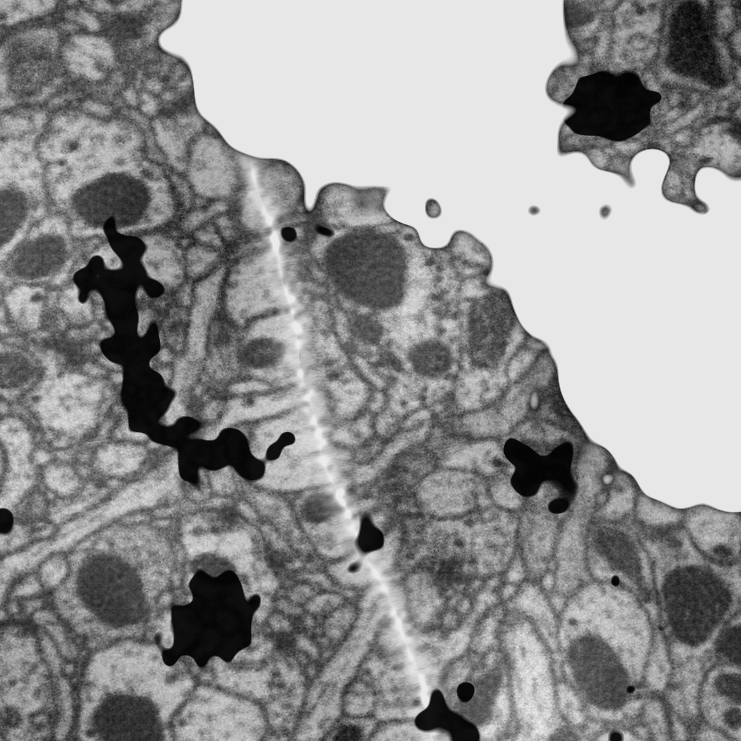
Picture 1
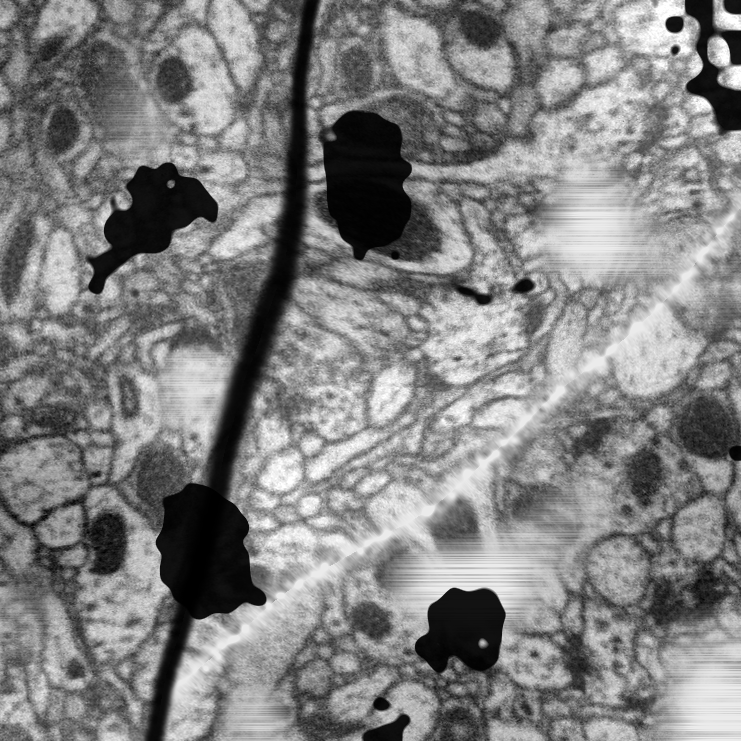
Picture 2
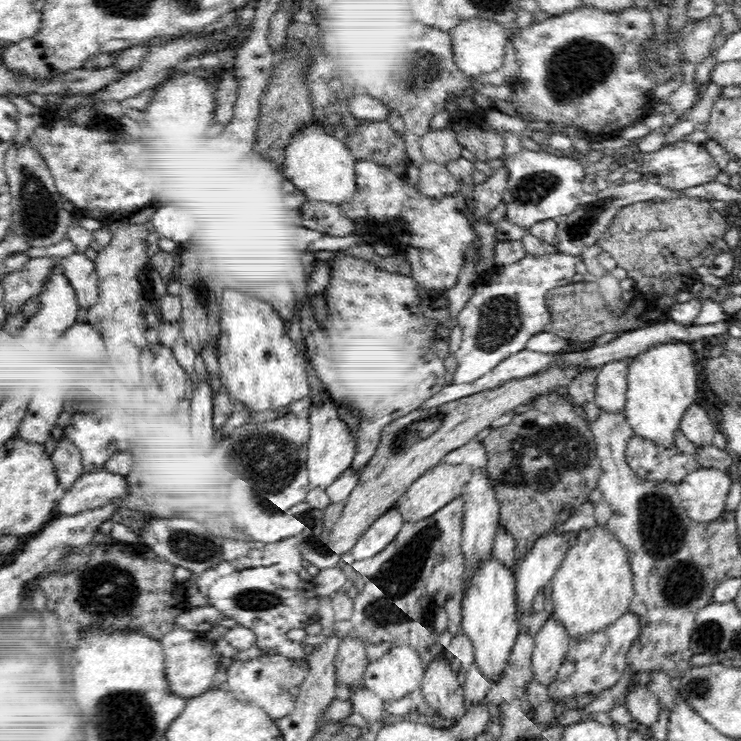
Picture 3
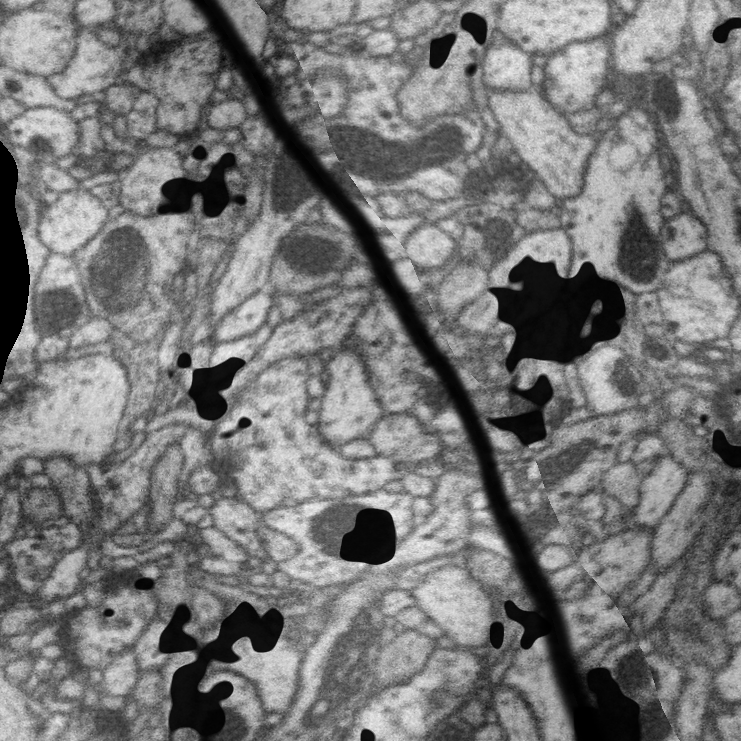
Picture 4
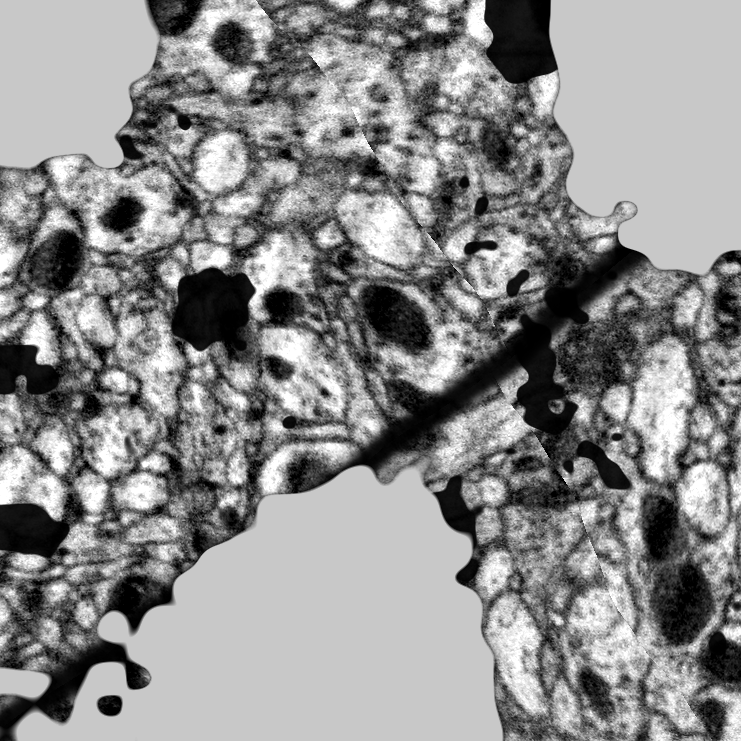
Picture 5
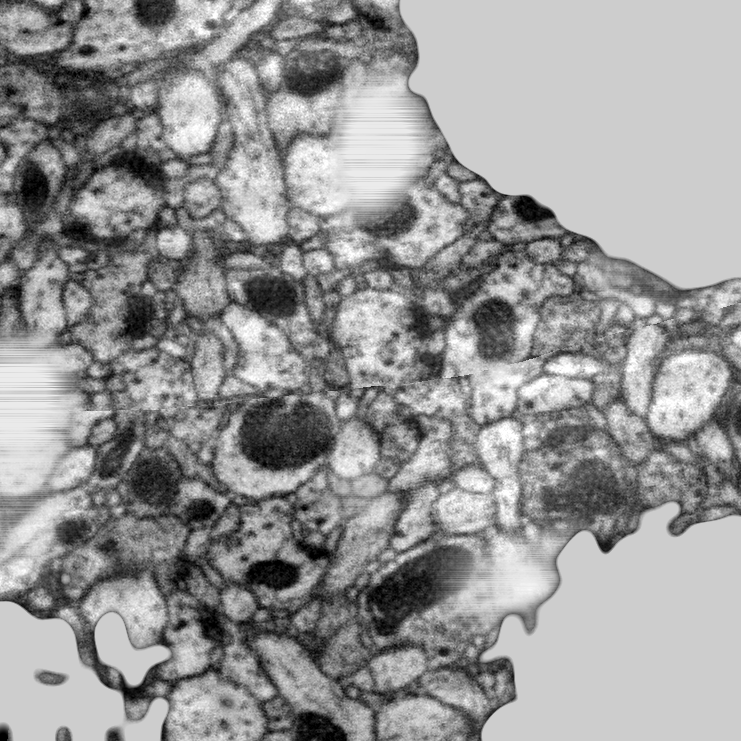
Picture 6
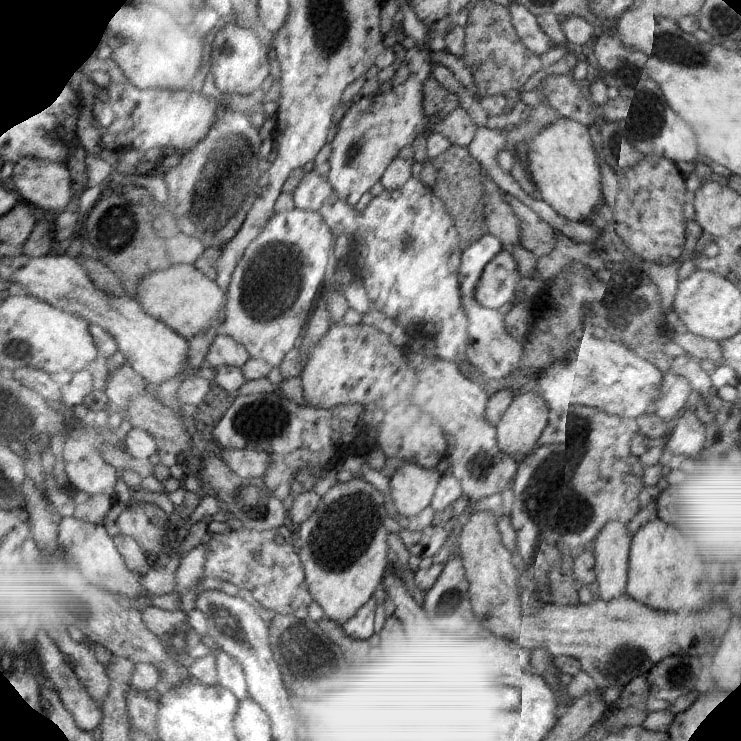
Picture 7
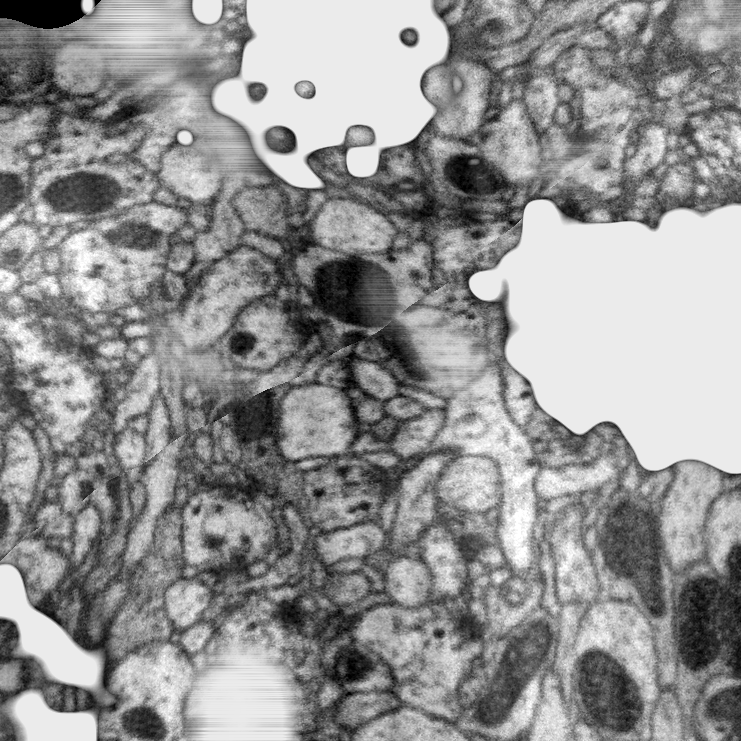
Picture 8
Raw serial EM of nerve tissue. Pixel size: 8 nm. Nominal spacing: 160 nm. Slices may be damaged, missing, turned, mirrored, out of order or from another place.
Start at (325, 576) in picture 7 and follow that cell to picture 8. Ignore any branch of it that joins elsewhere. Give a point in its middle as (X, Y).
(314, 421)

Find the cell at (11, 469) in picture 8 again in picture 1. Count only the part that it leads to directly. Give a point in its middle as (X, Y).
(22, 477)

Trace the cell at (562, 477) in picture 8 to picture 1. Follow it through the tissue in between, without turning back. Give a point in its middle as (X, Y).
(508, 494)

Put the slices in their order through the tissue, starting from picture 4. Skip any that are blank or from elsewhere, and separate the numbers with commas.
4, 2, 7, 6, 3, 5, 1, 8

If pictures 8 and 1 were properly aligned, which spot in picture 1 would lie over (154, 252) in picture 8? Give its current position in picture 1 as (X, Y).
(176, 259)

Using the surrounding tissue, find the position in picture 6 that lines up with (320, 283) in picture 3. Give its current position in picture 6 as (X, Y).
(328, 297)

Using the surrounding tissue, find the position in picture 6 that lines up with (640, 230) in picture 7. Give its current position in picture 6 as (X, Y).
(653, 481)

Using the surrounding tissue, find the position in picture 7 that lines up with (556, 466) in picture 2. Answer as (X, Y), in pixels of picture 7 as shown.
(592, 296)

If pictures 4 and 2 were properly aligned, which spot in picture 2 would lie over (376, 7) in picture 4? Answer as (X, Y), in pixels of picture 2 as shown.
(351, 701)

